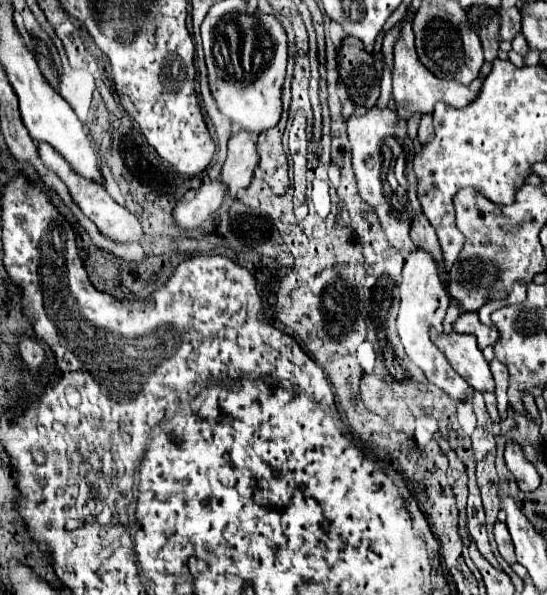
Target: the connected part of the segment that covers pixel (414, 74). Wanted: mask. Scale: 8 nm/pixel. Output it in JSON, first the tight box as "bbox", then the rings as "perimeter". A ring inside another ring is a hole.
{"bbox":[393,17,481,121],"perimeter":[[[411,17],[401,29],[401,39],[395,43],[395,69],[393,69],[393,99],[397,105],[397,115],[401,121],[409,121],[415,113],[429,115],[433,113],[433,107],[437,101],[442,101],[452,107],[462,108],[475,99],[475,95],[481,91],[481,81],[475,79],[471,85],[461,85],[455,81],[443,81],[437,79],[431,71],[427,71],[417,55],[413,45],[413,31],[411,31]]]}

